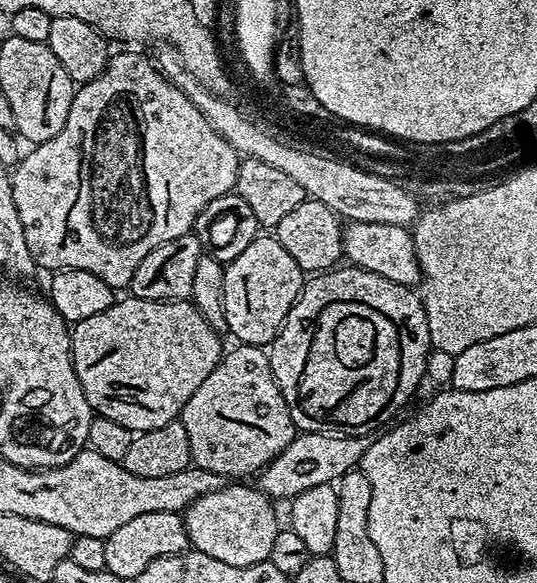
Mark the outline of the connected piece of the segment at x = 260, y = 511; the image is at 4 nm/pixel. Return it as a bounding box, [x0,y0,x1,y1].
[183,481,279,567]

